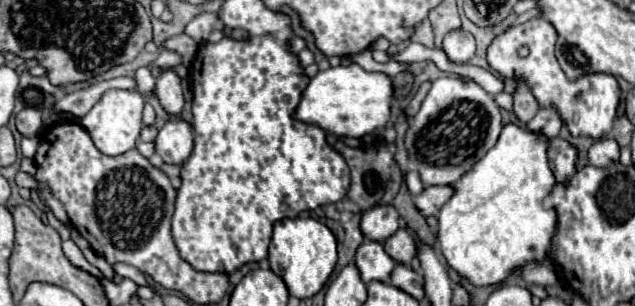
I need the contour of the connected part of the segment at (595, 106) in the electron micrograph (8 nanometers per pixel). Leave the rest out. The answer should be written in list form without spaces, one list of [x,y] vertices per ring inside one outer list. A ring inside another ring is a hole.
[[[531,19],[523,25],[511,27],[505,33],[497,35],[491,41],[491,45],[487,47],[487,63],[491,65],[491,69],[495,69],[503,77],[511,77],[511,79],[523,77],[525,83],[529,85],[529,89],[533,91],[533,95],[537,97],[539,105],[543,105],[543,107],[553,105],[559,109],[561,119],[569,127],[571,135],[575,135],[575,137],[587,135],[597,141],[597,139],[605,137],[613,127],[615,111],[619,105],[617,79],[613,75],[605,75],[605,73],[591,73],[591,75],[583,75],[577,81],[569,81],[555,59],[555,53],[553,53],[555,41],[557,41],[557,33],[551,27],[551,23],[547,23],[543,19]],[[519,47],[527,47],[529,55],[519,57],[517,55]]]

